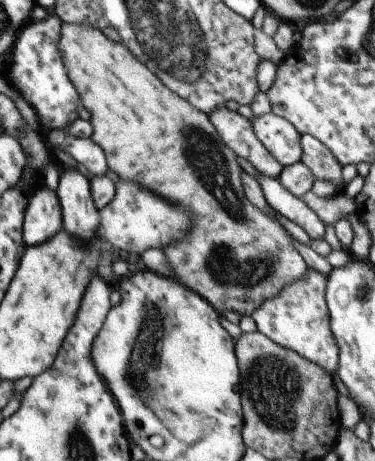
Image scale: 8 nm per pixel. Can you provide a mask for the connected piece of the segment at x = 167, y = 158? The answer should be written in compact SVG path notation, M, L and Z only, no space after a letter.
M62 22L59 50L81 106L90 113L92 139L103 148L108 168L121 180L133 180L153 194L161 198L165 196L167 202L191 212L191 232L179 240L181 244L169 244L163 248L179 283L195 290L220 315L239 312L242 317L251 317L265 300L277 296L287 284L301 280L307 274L307 263L293 248L291 236L281 228L281 224L271 220L267 214L263 216L263 212L259 212L259 208L245 196L243 170L237 155L223 142L207 114L169 90L131 54L127 46L109 39L99 28Z

